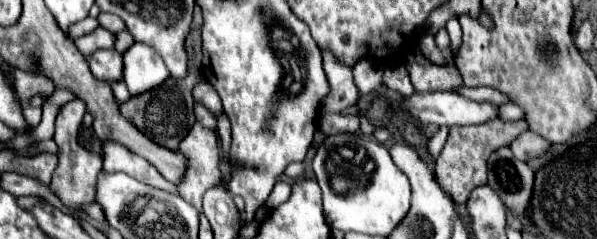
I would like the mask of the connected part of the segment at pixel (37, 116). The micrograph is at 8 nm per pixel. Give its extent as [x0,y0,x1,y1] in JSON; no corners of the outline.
[23,106,42,128]

